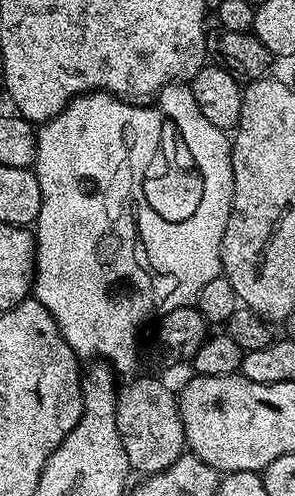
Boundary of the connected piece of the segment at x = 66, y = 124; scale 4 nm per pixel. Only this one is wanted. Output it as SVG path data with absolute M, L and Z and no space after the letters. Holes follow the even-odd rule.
M177 83L161 89L159 101L160 106L155 109L152 103L133 103L110 93L83 93L70 101L57 117L43 122L36 134L34 172L38 187L42 187L42 207L34 226L34 300L50 311L54 323L58 323L66 343L75 351L77 358L107 361L120 375L137 372L140 328L147 321L155 322L170 311L191 306L202 287L206 287L210 279L221 276L222 235L232 210L234 171L229 134L214 127L214 123L198 111L198 103L194 103L194 95L187 84ZM173 137L174 141L192 141L196 155L204 149L204 175L208 175L206 189L216 191L218 197L218 227L202 231L202 237L190 237L188 241L160 241L156 215L148 205L144 205L140 185L136 185L138 177L144 177L144 167L154 153L156 141ZM70 173L76 173L78 179L70 179Z

